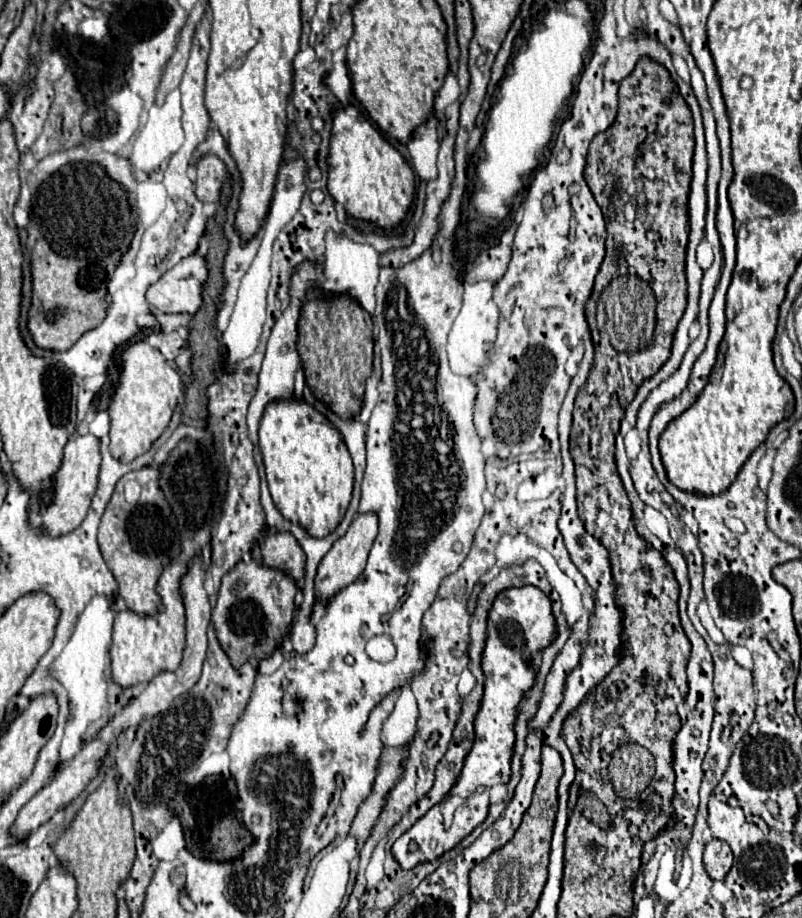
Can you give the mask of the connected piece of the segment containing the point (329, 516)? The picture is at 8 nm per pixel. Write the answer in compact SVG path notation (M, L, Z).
M279 400L267 406L259 426L259 448L269 492L287 520L303 524L311 536L327 536L343 520L353 492L353 464L339 432L313 406Z

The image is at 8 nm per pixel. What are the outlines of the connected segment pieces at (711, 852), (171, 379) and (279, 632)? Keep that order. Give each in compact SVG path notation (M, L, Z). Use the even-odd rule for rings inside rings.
M711 840L705 846L703 862L705 862L705 870L711 876L711 880L725 880L727 872L731 870L731 864L733 864L733 852L727 842Z
M135 342L121 354L123 374L119 388L109 406L111 414L111 444L109 452L119 462L131 462L145 454L153 442L169 426L177 398L181 396L181 376L165 362L163 354L151 348L147 342Z
M239 562L223 576L217 606L213 608L213 624L219 644L235 668L249 660L261 662L281 646L293 622L295 594L297 586L289 576L257 562Z

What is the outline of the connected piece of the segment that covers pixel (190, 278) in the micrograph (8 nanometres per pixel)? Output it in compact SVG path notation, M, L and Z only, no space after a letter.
M193 254L165 272L149 290L147 300L163 312L195 314L203 306L203 288L209 270L205 256Z

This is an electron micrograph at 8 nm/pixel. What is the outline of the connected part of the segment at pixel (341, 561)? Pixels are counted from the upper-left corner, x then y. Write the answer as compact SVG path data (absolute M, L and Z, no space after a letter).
M363 512L357 514L357 518L353 520L351 528L347 530L347 534L343 538L339 538L333 548L329 550L329 554L321 560L319 570L317 570L317 578L315 578L315 586L317 586L317 598L331 598L333 594L337 594L341 588L345 588L347 584L351 584L353 580L357 580L365 568L369 550L375 542L379 530L379 518L375 516L375 512Z

